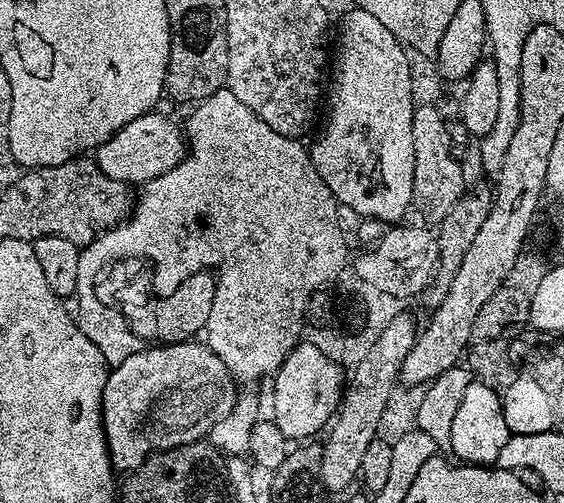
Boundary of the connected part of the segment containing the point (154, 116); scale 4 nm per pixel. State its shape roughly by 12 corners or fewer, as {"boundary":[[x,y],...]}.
{"boundary":[[153,110],[94,149],[102,173],[143,186],[179,166],[186,136]]}

